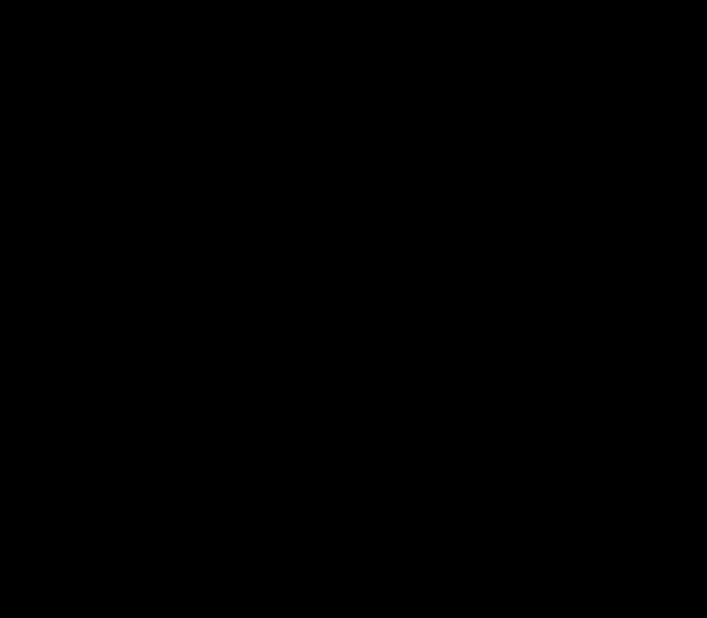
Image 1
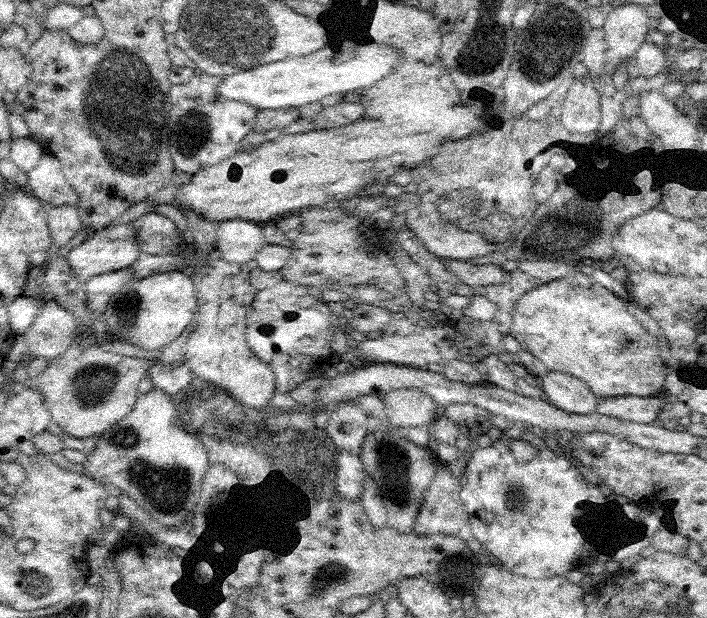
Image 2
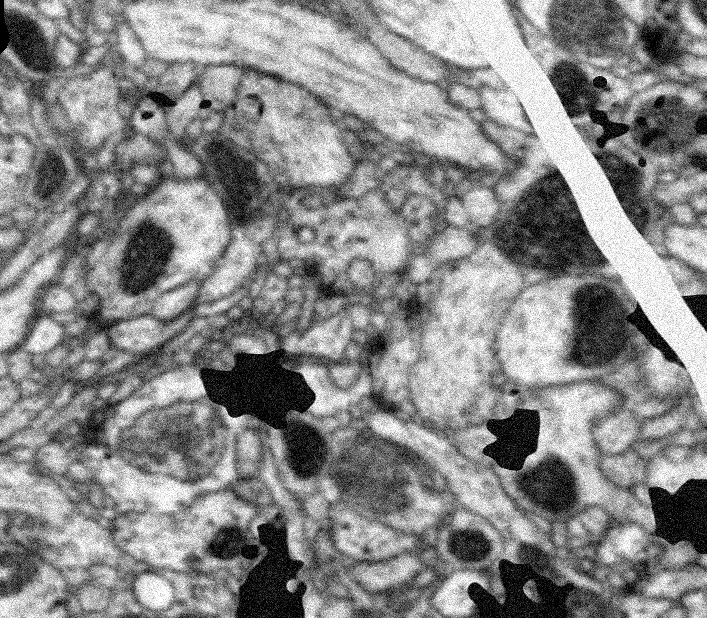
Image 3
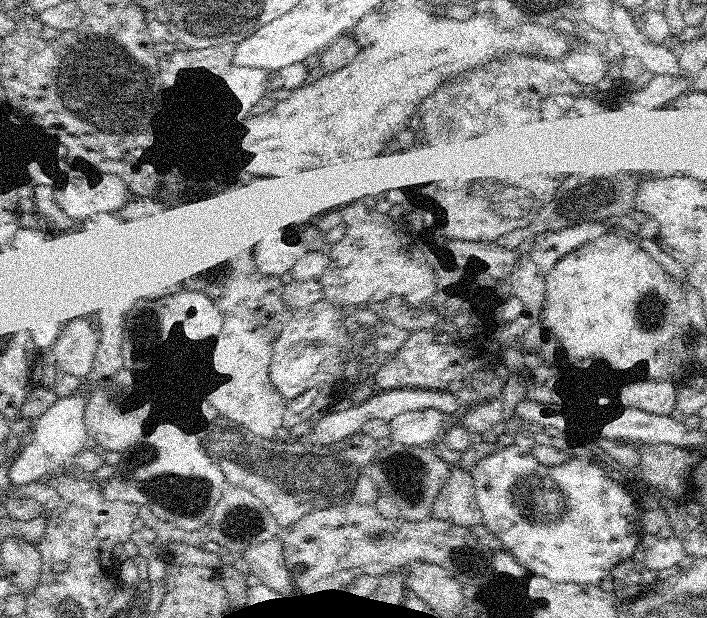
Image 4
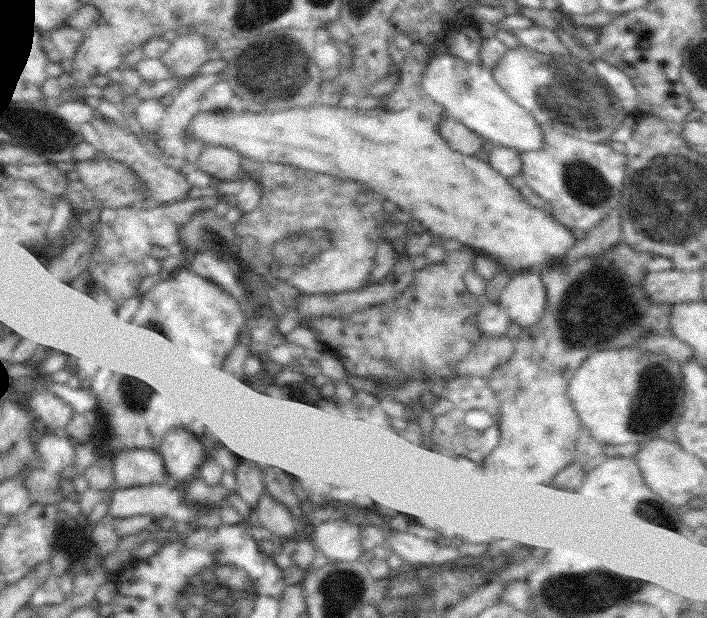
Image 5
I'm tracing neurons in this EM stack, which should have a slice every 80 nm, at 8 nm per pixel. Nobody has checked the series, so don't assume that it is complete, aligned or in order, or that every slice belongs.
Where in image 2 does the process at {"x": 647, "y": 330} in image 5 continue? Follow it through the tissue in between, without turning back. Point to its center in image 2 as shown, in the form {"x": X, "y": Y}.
{"x": 215, "y": 348}

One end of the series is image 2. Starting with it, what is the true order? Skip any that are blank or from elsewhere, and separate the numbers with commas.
2, 4, 5, 3

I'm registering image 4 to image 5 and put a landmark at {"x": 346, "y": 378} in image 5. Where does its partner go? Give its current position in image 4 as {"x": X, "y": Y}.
{"x": 435, "y": 324}

